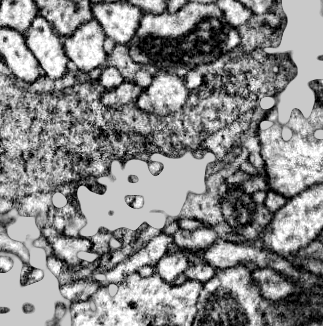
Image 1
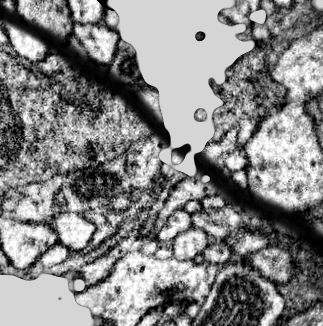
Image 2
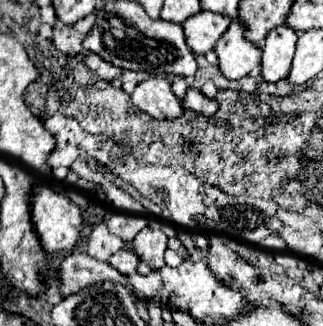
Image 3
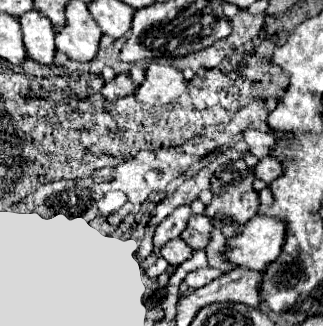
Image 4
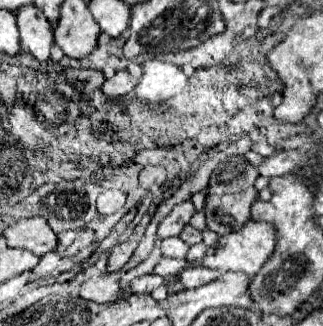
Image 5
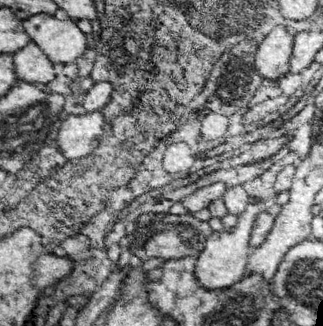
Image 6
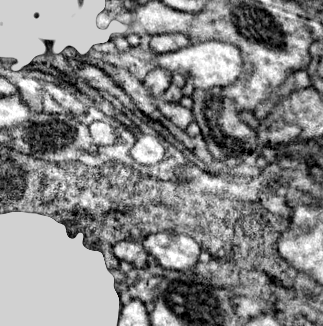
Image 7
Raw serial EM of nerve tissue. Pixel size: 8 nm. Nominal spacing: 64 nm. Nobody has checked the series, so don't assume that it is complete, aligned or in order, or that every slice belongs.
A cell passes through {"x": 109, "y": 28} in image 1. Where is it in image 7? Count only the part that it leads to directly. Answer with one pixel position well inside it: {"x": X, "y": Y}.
{"x": 133, "y": 325}

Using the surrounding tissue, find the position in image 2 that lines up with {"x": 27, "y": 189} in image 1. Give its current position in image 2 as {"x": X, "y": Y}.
{"x": 38, "y": 175}

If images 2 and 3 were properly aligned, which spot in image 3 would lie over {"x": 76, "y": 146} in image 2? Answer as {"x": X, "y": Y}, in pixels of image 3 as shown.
{"x": 251, "y": 175}

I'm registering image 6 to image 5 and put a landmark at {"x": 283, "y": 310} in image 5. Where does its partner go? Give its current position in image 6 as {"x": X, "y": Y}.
{"x": 262, "y": 324}

